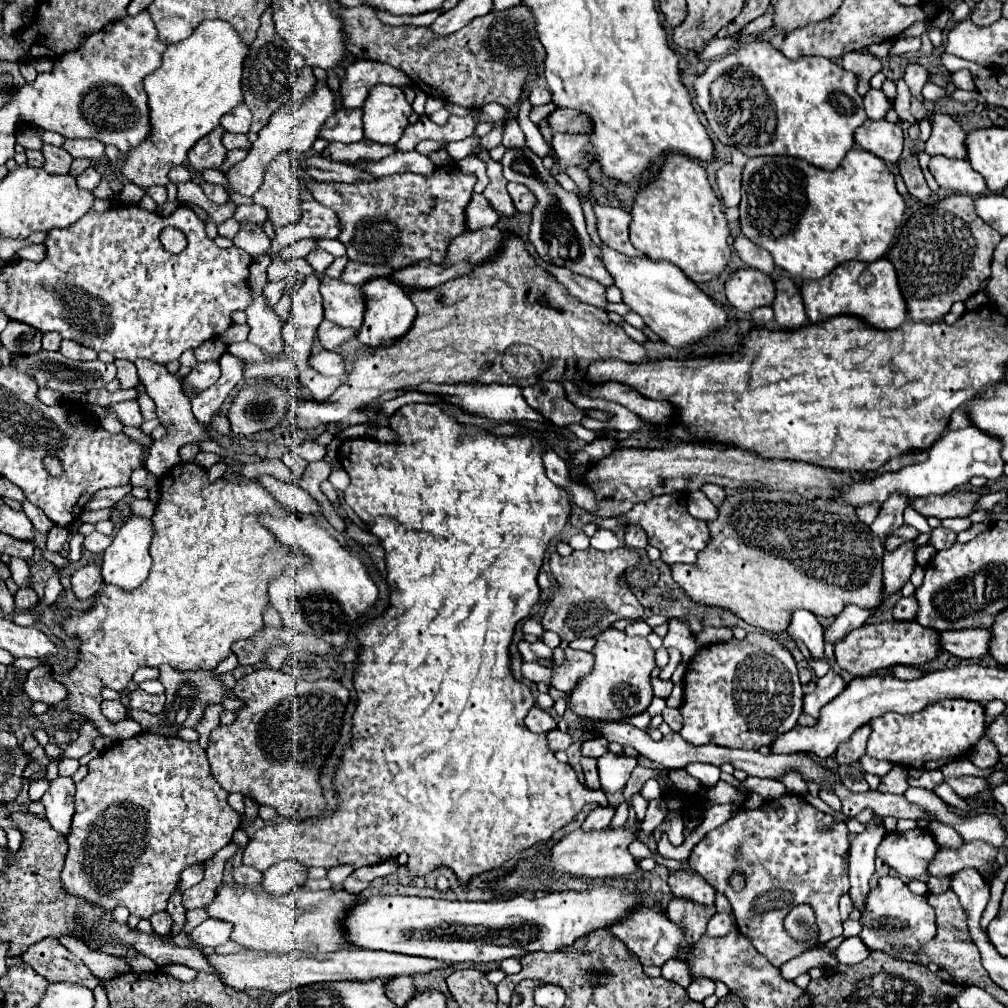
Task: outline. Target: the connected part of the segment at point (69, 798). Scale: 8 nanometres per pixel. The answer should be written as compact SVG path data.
M58 776L50 782L50 788L42 796L42 804L46 808L46 818L52 828L66 836L70 830L72 814L74 814L74 780L70 776Z

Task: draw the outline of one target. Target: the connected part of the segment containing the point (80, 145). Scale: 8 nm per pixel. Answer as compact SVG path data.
M66 140L64 146L72 158L88 158L88 160L102 160L104 158L104 144L98 140Z

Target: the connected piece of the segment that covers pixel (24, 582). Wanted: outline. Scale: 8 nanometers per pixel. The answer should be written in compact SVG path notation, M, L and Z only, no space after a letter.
M10 558L10 564L12 564L12 580L20 588L32 586L30 584L30 566L28 566L28 562L26 560L20 560L20 558Z

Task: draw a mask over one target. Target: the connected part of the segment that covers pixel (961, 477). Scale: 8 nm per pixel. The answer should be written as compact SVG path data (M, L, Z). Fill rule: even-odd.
M966 426L960 430L950 430L946 432L940 440L934 442L930 448L930 456L926 462L906 466L898 472L884 472L884 474L874 474L874 476L864 476L864 474L854 474L854 478L848 484L842 484L838 490L832 492L830 500L848 504L852 508L860 508L864 504L884 504L894 492L904 494L908 502L914 502L916 498L922 496L942 496L952 490L958 490L960 486L966 486L972 476L984 476L988 480L996 480L1004 474L1002 466L1004 460L1000 456L1002 442L986 432L978 432L974 426Z

